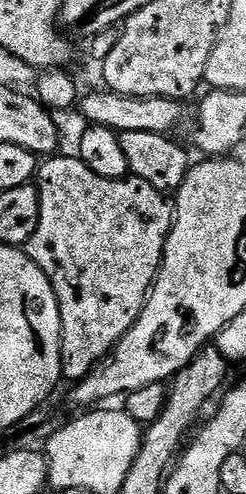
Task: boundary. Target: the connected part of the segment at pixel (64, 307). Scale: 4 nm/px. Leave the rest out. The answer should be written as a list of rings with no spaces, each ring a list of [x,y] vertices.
[[[77,155],[58,156],[47,156],[39,164],[36,184],[38,186],[38,198],[40,199],[40,223],[36,223],[36,231],[30,242],[25,245],[24,252],[37,263],[40,271],[44,271],[44,275],[52,283],[62,320],[62,375],[67,382],[70,380],[70,383],[77,383],[82,378],[87,377],[100,361],[110,356],[116,342],[127,333],[132,327],[132,323],[136,323],[136,319],[146,302],[146,296],[150,294],[150,288],[154,285],[158,268],[162,266],[162,252],[166,246],[170,229],[174,225],[174,207],[168,200],[167,194],[162,193],[156,187],[152,187],[152,183],[144,183],[144,179],[133,175],[124,176],[119,181],[104,179],[100,175],[96,175],[96,171],[88,171],[86,164]]]

